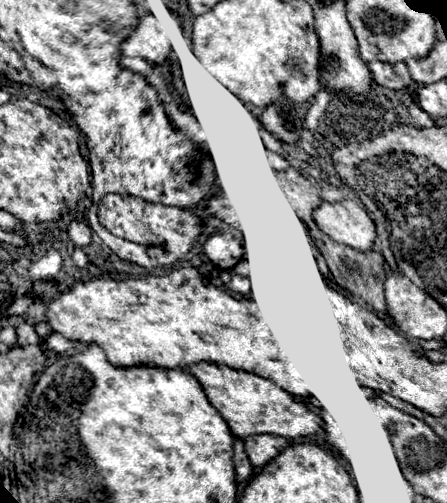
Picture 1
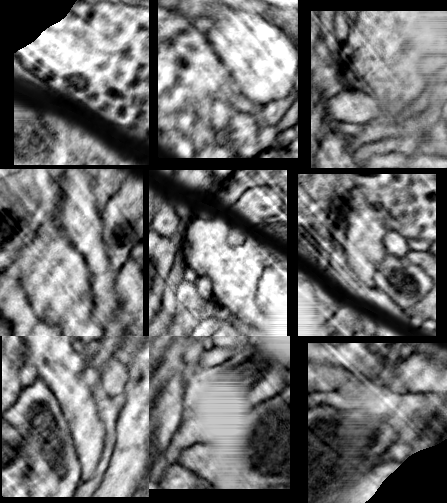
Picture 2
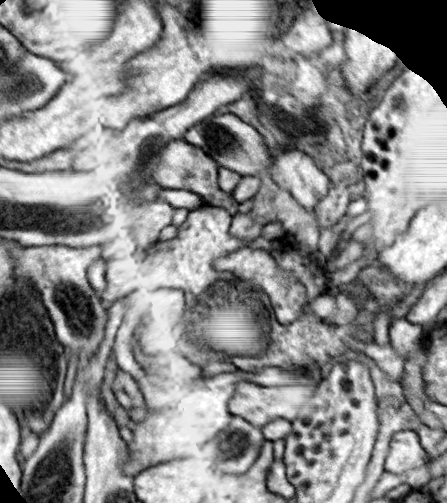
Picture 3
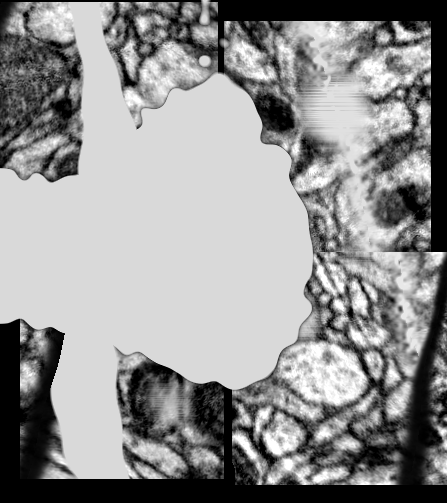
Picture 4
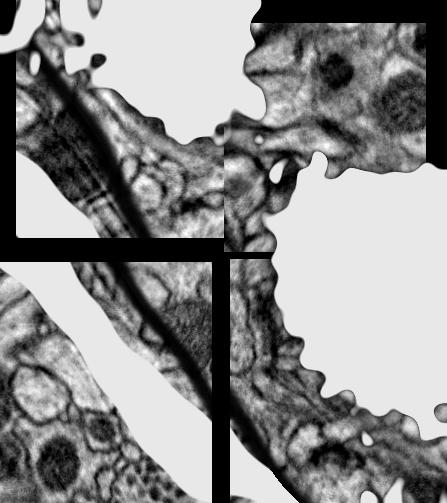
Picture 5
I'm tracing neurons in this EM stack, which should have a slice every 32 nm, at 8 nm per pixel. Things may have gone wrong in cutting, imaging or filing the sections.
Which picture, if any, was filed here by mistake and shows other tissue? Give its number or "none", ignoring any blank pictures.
1

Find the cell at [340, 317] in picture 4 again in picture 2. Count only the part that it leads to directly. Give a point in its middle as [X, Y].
[221, 113]

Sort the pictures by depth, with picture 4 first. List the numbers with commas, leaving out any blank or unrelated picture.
4, 2, 5, 3

